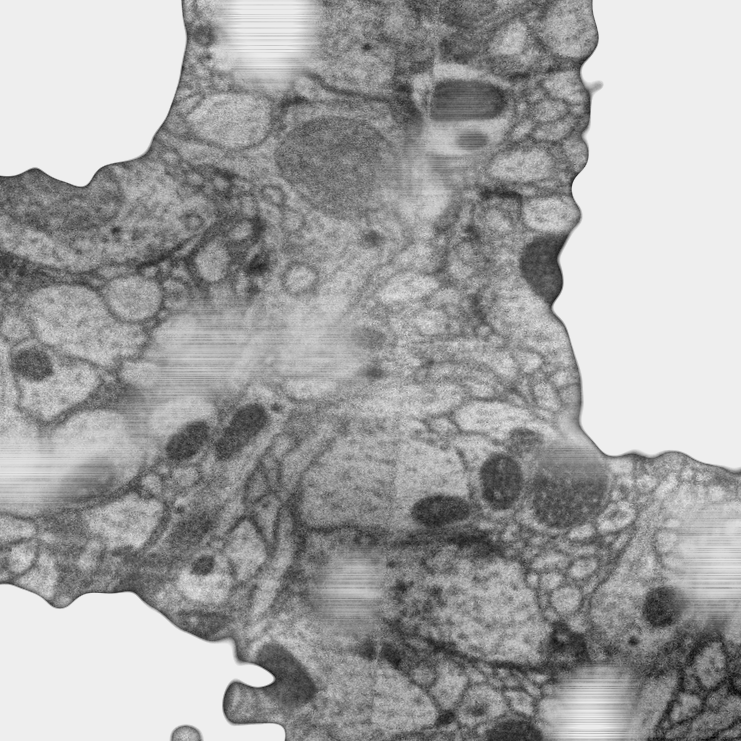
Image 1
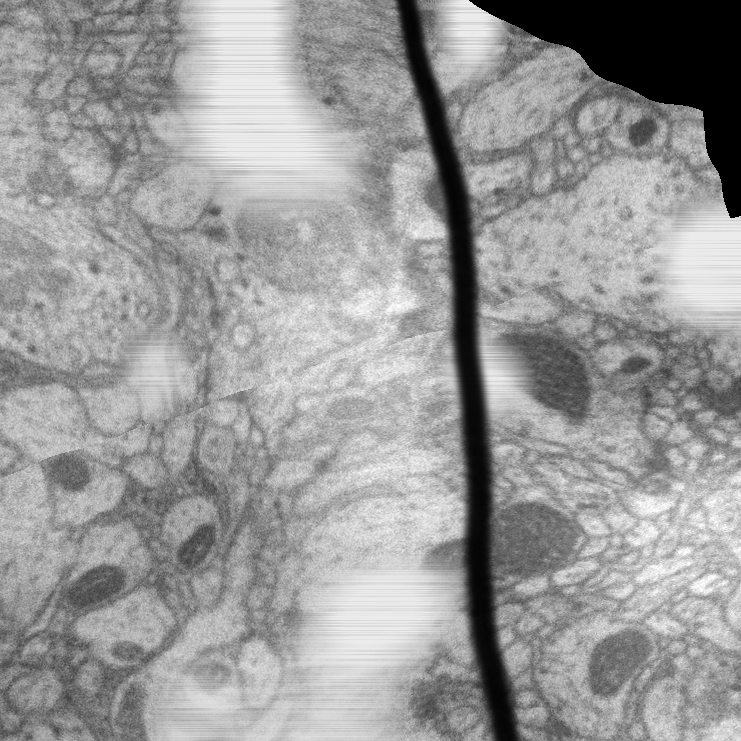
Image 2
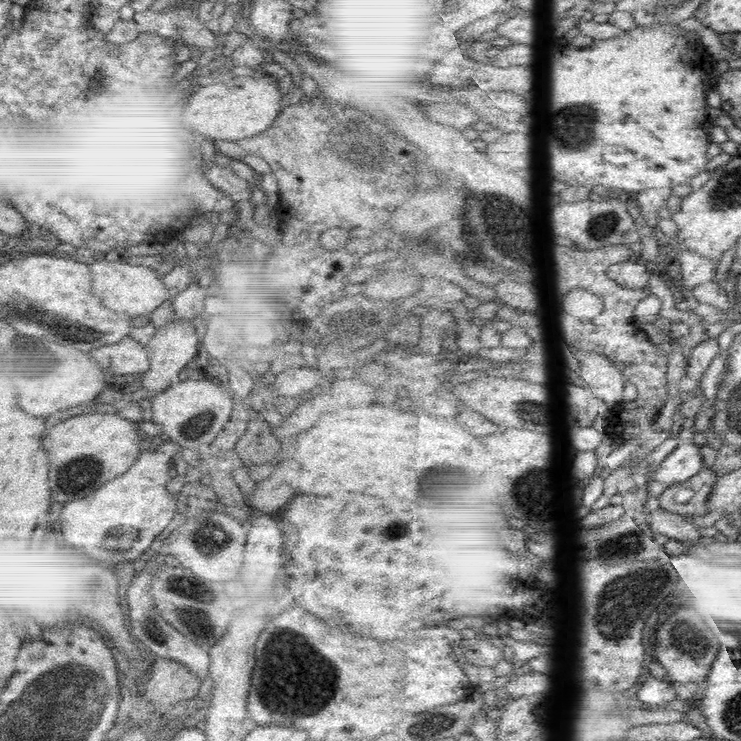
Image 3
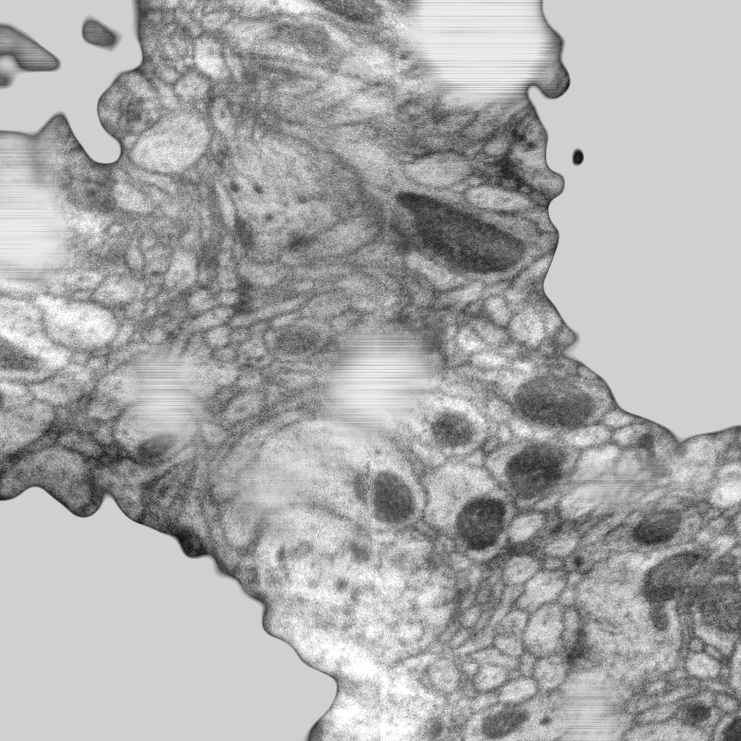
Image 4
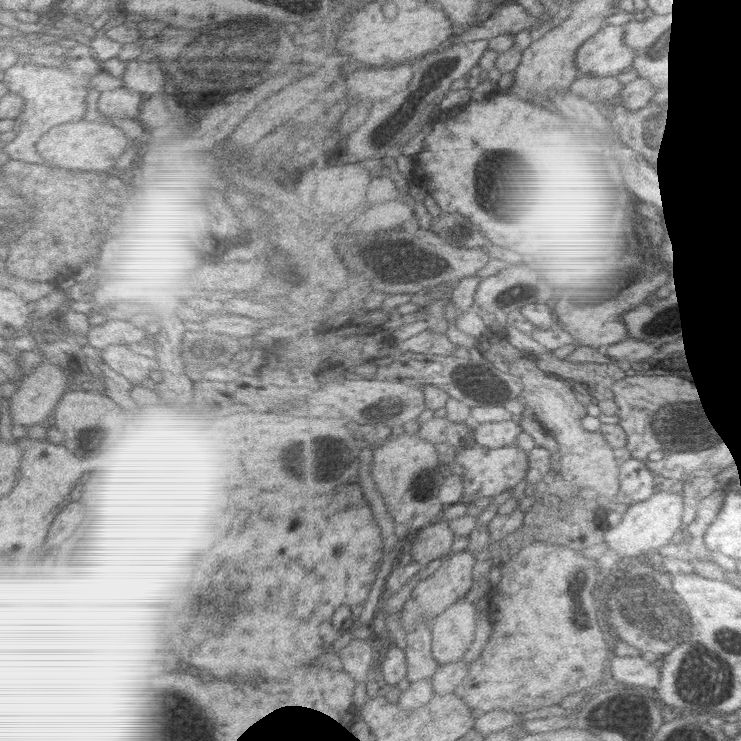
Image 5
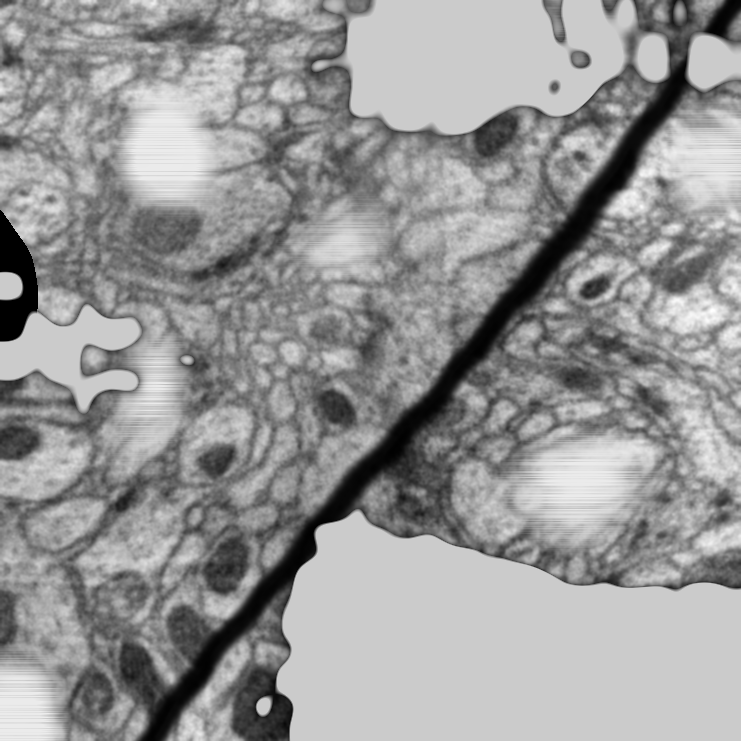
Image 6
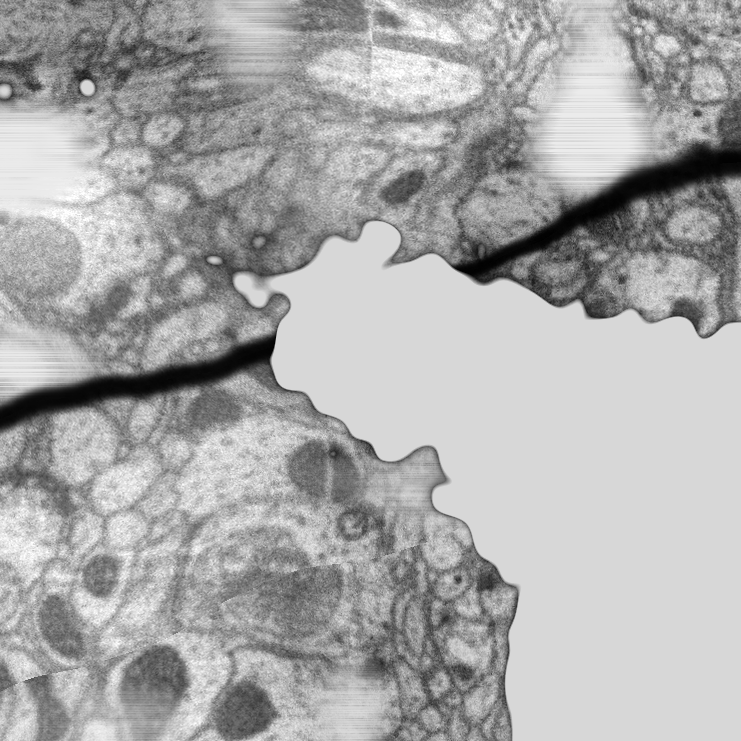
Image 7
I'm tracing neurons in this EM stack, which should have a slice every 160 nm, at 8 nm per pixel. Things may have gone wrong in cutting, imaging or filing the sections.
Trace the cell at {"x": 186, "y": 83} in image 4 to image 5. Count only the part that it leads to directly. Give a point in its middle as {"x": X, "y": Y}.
{"x": 118, "y": 103}

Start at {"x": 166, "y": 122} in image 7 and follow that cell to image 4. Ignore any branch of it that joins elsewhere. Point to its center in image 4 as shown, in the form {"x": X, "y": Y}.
{"x": 207, "y": 59}

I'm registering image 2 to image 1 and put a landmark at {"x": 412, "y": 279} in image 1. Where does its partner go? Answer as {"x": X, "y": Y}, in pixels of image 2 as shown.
{"x": 427, "y": 350}

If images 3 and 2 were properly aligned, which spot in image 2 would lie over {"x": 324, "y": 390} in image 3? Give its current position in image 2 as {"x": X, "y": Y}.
{"x": 301, "y": 496}

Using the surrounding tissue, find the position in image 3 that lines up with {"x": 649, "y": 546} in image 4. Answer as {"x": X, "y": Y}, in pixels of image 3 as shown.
{"x": 612, "y": 565}

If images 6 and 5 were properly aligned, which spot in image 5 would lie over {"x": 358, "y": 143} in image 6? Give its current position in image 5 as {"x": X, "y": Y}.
{"x": 227, "y": 164}

